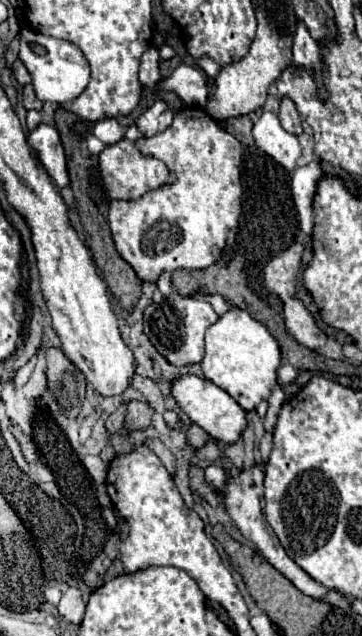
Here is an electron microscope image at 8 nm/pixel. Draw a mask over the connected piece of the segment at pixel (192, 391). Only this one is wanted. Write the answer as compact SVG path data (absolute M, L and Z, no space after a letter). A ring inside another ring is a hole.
M183 374L177 376L171 382L171 396L175 398L177 406L191 418L191 422L199 424L211 438L221 440L221 442L237 442L239 436L243 434L247 420L245 420L245 412L243 408L219 386L215 386L211 380L207 378L199 378L193 374Z

